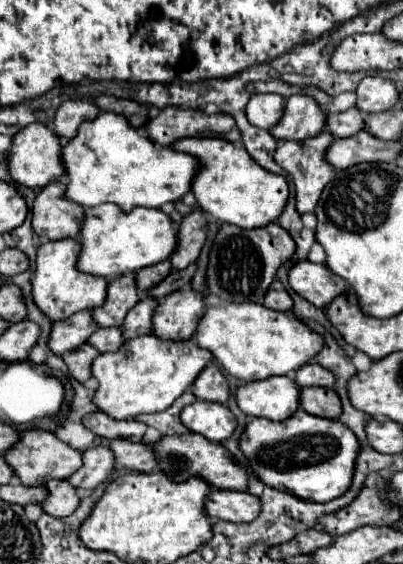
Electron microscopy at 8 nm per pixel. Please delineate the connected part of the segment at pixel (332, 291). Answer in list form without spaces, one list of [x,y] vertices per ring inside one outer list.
[[[300,260],[288,274],[290,286],[318,308],[326,308],[338,294],[348,290],[348,282],[332,274],[326,264],[314,264],[310,260]]]

